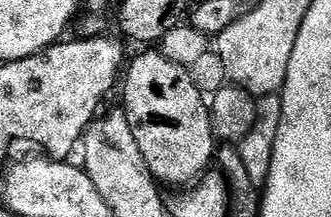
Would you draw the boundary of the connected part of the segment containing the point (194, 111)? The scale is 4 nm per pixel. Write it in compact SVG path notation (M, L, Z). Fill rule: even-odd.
M153 51L133 61L131 58L122 77L122 108L128 116L130 131L142 151L142 159L146 159L149 171L157 182L165 186L188 187L199 181L211 166L208 164L211 161L213 164L218 149L209 102L200 94L195 79L188 73L191 73L189 66L174 63L165 53Z

